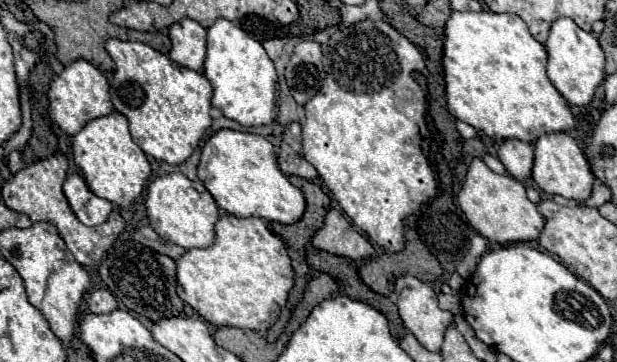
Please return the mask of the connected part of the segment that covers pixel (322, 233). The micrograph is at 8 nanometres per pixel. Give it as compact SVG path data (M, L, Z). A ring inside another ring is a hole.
M328 210L324 226L312 236L312 246L350 260L370 258L374 254L372 244L354 230L340 210Z

